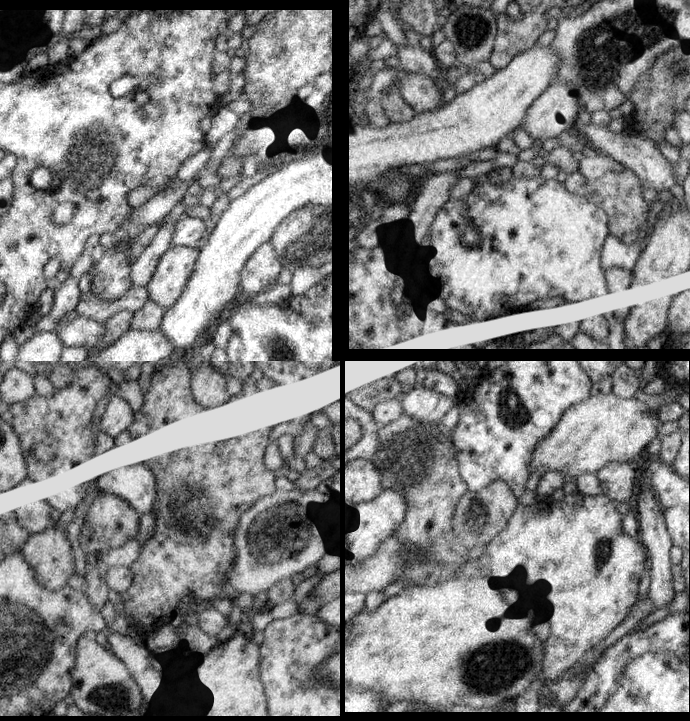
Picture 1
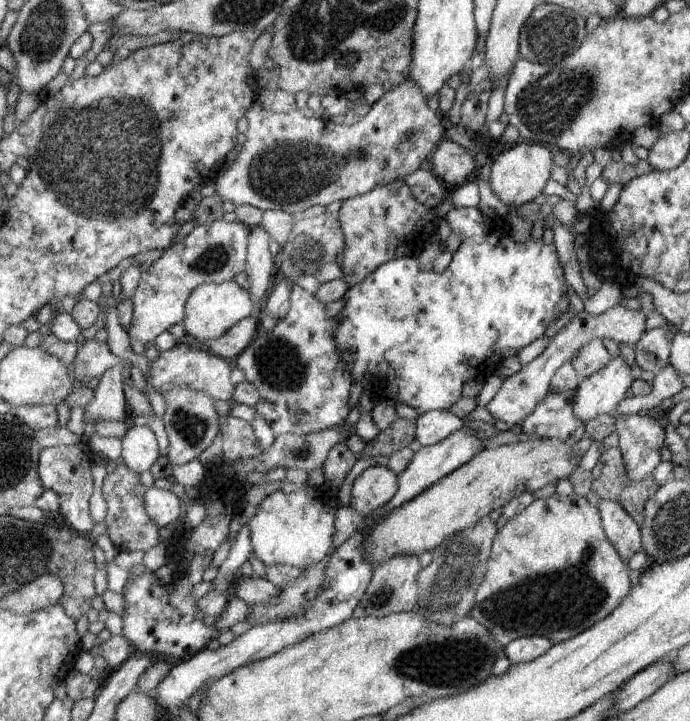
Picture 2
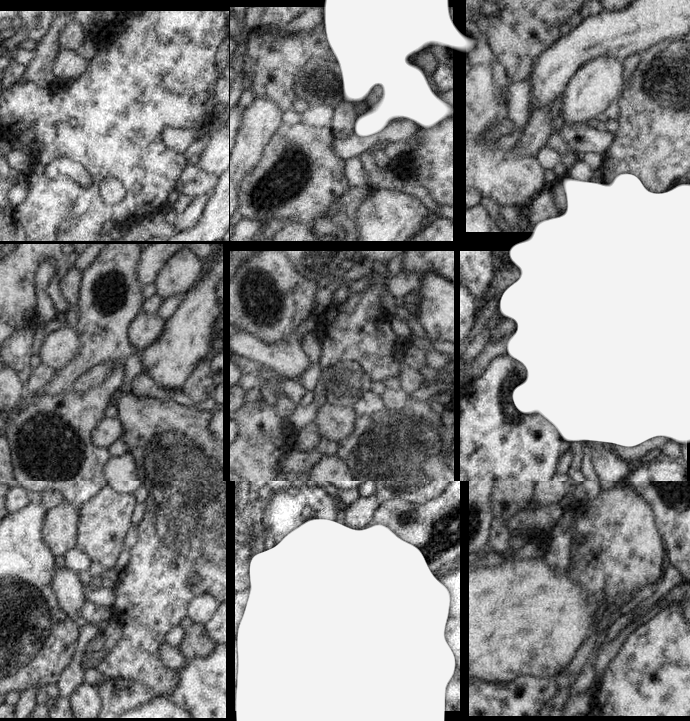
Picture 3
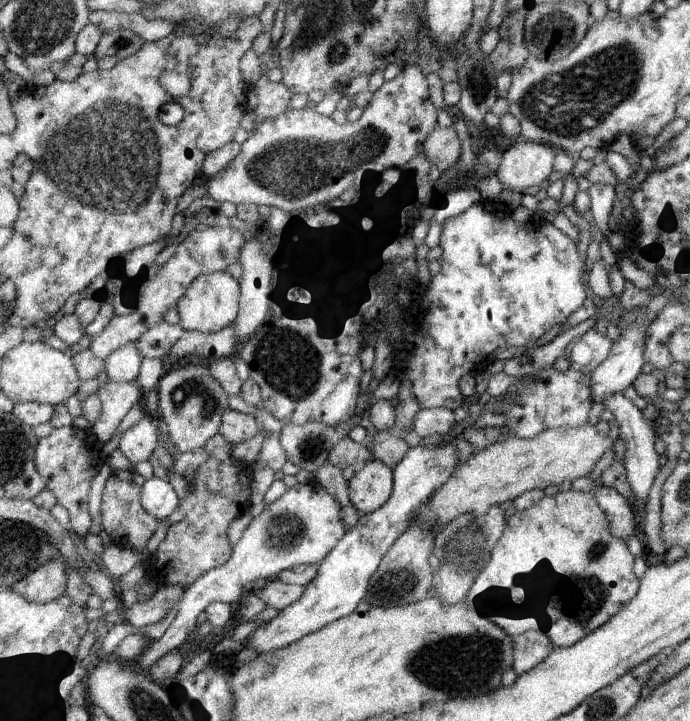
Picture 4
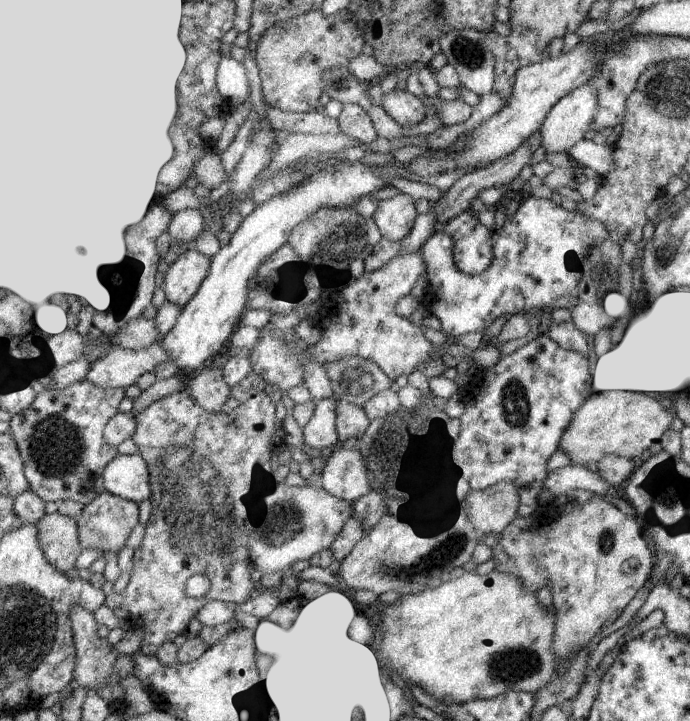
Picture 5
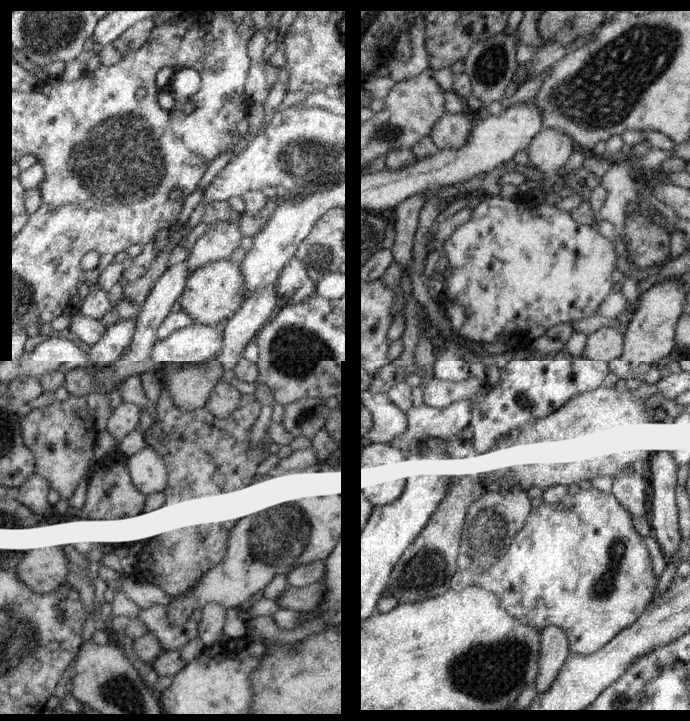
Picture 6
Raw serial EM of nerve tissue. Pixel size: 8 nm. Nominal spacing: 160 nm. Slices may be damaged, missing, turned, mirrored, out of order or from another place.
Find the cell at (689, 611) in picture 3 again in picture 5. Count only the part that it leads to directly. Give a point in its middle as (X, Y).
(679, 615)

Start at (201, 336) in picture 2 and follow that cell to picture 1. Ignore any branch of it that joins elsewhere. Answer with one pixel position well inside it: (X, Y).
(175, 269)

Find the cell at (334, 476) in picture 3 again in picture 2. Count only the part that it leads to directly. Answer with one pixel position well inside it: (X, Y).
(377, 486)

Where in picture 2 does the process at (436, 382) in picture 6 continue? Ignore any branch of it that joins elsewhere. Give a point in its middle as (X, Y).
(432, 428)

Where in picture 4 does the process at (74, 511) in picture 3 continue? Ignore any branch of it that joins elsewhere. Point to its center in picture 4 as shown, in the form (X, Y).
(46, 584)

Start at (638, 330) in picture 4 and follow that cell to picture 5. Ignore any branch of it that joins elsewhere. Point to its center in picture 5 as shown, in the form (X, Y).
(684, 247)

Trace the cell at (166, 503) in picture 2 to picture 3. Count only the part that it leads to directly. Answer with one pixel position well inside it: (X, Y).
(121, 479)

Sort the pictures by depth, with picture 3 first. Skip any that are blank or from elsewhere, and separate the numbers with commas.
3, 5, 1, 6, 4, 2

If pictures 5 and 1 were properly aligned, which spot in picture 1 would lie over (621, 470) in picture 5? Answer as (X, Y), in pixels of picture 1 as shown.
(621, 468)

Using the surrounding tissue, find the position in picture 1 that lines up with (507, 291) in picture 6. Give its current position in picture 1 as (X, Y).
(494, 272)

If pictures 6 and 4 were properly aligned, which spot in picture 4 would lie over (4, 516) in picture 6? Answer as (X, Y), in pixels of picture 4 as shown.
(10, 533)

